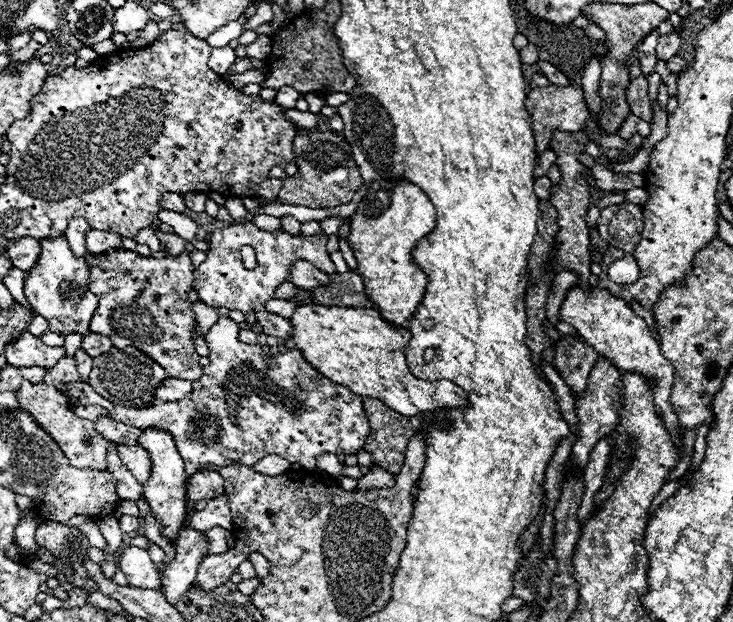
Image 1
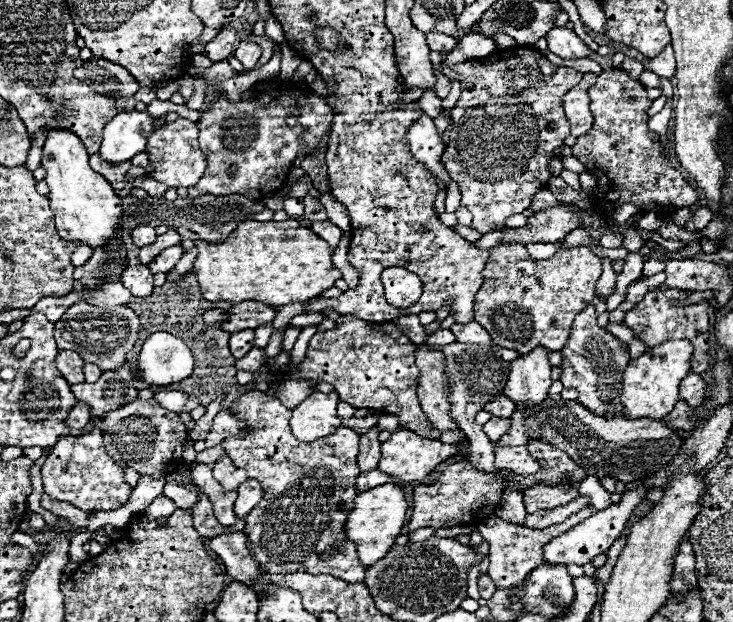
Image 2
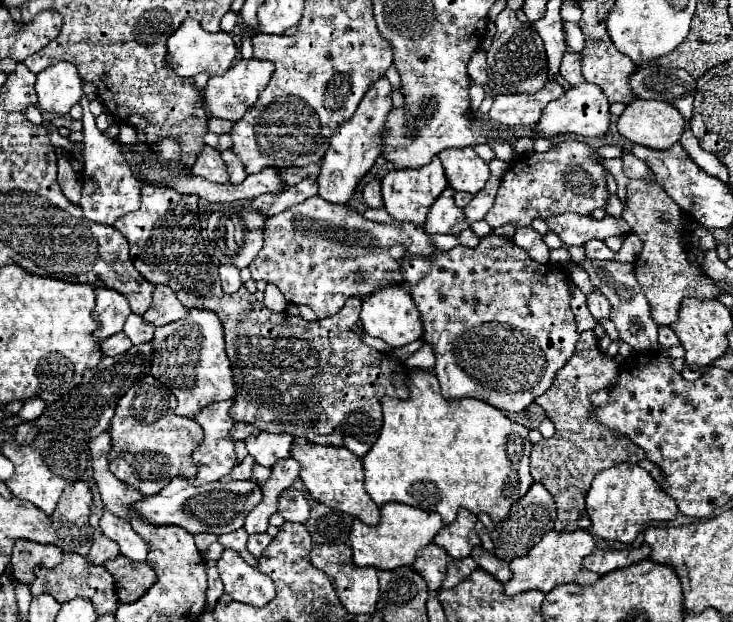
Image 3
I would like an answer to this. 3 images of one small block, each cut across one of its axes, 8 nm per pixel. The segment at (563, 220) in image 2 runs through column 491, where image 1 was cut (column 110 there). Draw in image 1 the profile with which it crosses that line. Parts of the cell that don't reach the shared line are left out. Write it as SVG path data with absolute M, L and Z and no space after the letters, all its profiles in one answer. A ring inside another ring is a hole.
M90 230L86 232L86 244L88 244L88 252L92 254L98 254L98 252L106 252L108 248L118 248L120 244L120 238L118 234L114 232L102 232L102 230Z

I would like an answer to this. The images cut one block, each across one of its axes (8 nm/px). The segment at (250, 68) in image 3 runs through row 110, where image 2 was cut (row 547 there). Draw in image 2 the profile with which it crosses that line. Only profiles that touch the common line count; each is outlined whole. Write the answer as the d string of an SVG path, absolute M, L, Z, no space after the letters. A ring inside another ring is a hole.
M242 532L216 536L208 540L208 546L224 560L226 570L234 580L250 582L252 578L258 578L264 574L260 572L258 562L252 558L250 550L246 548L246 536Z

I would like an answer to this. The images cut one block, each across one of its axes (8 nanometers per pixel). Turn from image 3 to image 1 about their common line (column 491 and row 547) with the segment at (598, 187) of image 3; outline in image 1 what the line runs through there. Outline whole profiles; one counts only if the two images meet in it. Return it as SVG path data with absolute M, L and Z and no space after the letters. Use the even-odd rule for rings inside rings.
M210 528L206 532L208 540L210 540L210 548L208 548L208 554L224 554L228 548L226 548L226 532L224 528Z

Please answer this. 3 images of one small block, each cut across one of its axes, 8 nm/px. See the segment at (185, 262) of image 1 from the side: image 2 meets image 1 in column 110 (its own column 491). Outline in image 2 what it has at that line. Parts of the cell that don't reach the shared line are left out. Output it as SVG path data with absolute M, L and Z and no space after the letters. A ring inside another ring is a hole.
M500 244L490 250L490 260L482 270L482 288L474 296L474 320L490 332L490 338L500 348L516 350L518 354L532 352L542 346L548 352L560 352L570 338L574 316L582 312L594 298L596 282L602 274L602 260L588 248L578 246L572 250L558 250L552 258L532 260L522 244ZM588 292L588 298L578 298Z

